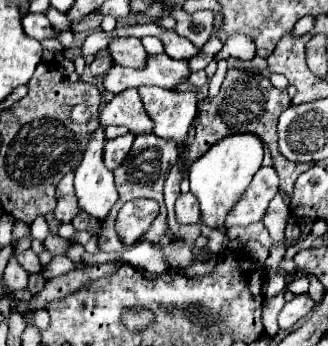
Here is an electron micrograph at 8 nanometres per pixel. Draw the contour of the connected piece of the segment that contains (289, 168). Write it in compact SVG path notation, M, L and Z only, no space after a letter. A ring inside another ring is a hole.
M276 140L268 142L270 150L272 150L272 158L274 158L274 168L280 176L280 190L286 194L292 194L292 186L296 182L296 178L306 172L308 168L312 168L312 164L300 164L300 162L292 162L292 160L284 160L284 156L280 156L278 148L276 148Z

